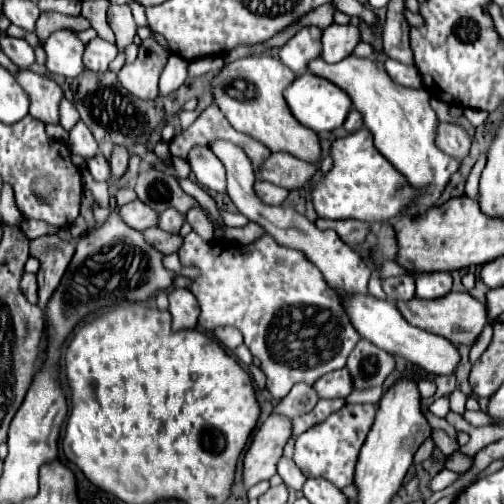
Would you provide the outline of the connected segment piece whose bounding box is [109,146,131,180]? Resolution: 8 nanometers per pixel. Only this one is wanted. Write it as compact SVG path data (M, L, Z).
M119 146L113 148L113 154L111 154L111 170L113 170L113 180L117 180L125 170L127 170L127 162L129 162L129 150L121 150Z

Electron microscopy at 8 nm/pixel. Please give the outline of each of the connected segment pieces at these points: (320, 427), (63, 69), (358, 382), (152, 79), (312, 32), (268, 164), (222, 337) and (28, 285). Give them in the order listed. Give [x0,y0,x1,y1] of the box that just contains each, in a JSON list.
[[295,404,375,488],[43,30,85,78],[347,338,395,388],[119,38,169,100],[279,26,321,74],[259,152,317,190],[213,326,243,350],[21,274,37,304]]

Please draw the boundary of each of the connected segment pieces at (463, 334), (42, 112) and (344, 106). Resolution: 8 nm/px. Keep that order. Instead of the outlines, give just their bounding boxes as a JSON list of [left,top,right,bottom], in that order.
[[395,292,489,346],[15,70,63,124],[285,72,351,132]]

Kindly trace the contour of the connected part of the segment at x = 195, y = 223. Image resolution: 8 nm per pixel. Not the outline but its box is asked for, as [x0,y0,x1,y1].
[187,208,215,242]

